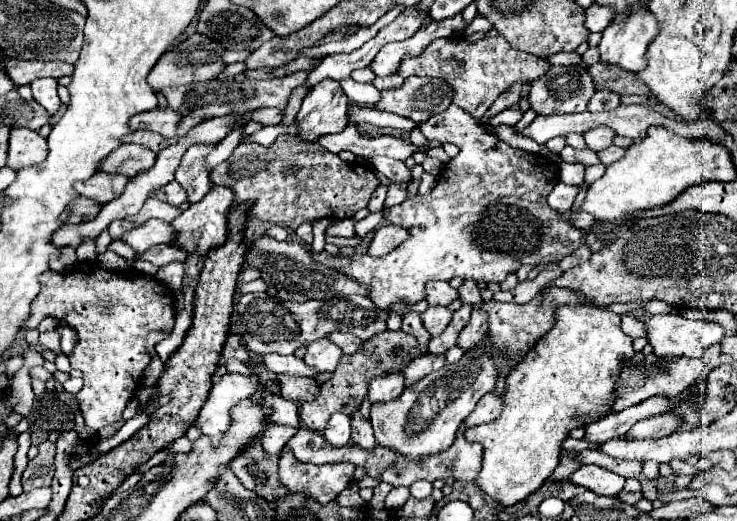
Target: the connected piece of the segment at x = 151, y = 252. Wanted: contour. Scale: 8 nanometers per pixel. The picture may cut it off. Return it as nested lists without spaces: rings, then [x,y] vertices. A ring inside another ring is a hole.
[[[163,244],[163,246],[151,246],[147,252],[137,254],[136,260],[147,260],[157,268],[163,268],[171,262],[183,262],[187,258],[187,252],[173,246],[173,244]]]

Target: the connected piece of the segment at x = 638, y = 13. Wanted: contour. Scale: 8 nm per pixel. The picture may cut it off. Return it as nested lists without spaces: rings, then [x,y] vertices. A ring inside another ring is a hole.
[[[643,4],[631,6],[627,14],[615,14],[613,22],[607,26],[607,30],[603,30],[603,38],[599,44],[601,60],[605,64],[617,64],[629,72],[641,72],[645,68],[645,52],[657,34],[659,24],[655,22],[655,16]]]

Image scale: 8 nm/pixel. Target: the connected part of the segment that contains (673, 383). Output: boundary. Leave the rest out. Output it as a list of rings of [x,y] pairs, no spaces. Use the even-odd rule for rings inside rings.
[[[655,354],[645,356],[645,364],[641,366],[631,366],[625,368],[621,372],[621,380],[619,380],[619,400],[615,400],[615,406],[611,408],[611,412],[619,412],[625,410],[629,406],[635,406],[651,396],[657,394],[667,394],[667,396],[675,396],[679,392],[683,392],[691,382],[695,382],[695,378],[699,378],[703,370],[703,360],[693,360],[693,358],[659,358]]]

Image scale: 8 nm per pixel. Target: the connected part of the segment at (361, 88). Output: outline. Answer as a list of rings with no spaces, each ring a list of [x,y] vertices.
[[[347,78],[341,82],[341,88],[345,90],[345,94],[351,102],[375,104],[379,100],[379,90],[373,84],[361,84],[361,82],[355,82],[353,78]]]

